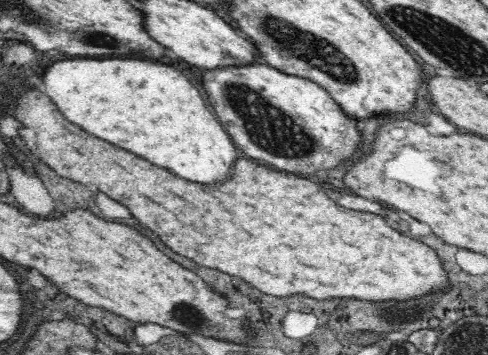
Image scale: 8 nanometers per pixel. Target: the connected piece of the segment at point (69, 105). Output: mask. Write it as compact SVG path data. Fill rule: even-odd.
M60 60L44 72L44 93L86 132L134 152L156 166L202 184L230 176L238 158L230 136L206 108L202 94L174 66L150 60Z

